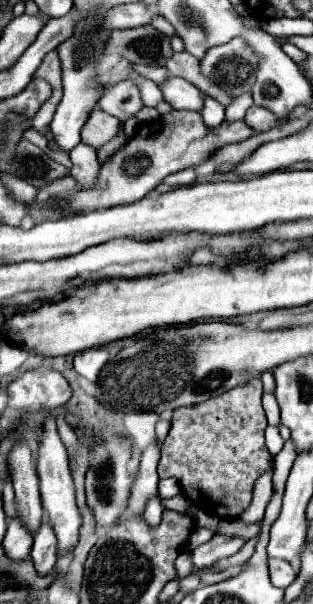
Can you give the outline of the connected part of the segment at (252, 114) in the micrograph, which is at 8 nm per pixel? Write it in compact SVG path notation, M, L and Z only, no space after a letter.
M252 105L252 107L246 111L244 123L246 123L248 127L252 127L256 133L264 133L264 131L268 131L268 129L272 129L272 127L276 125L276 119L272 119L272 115L268 115L268 111L264 111L264 107Z

